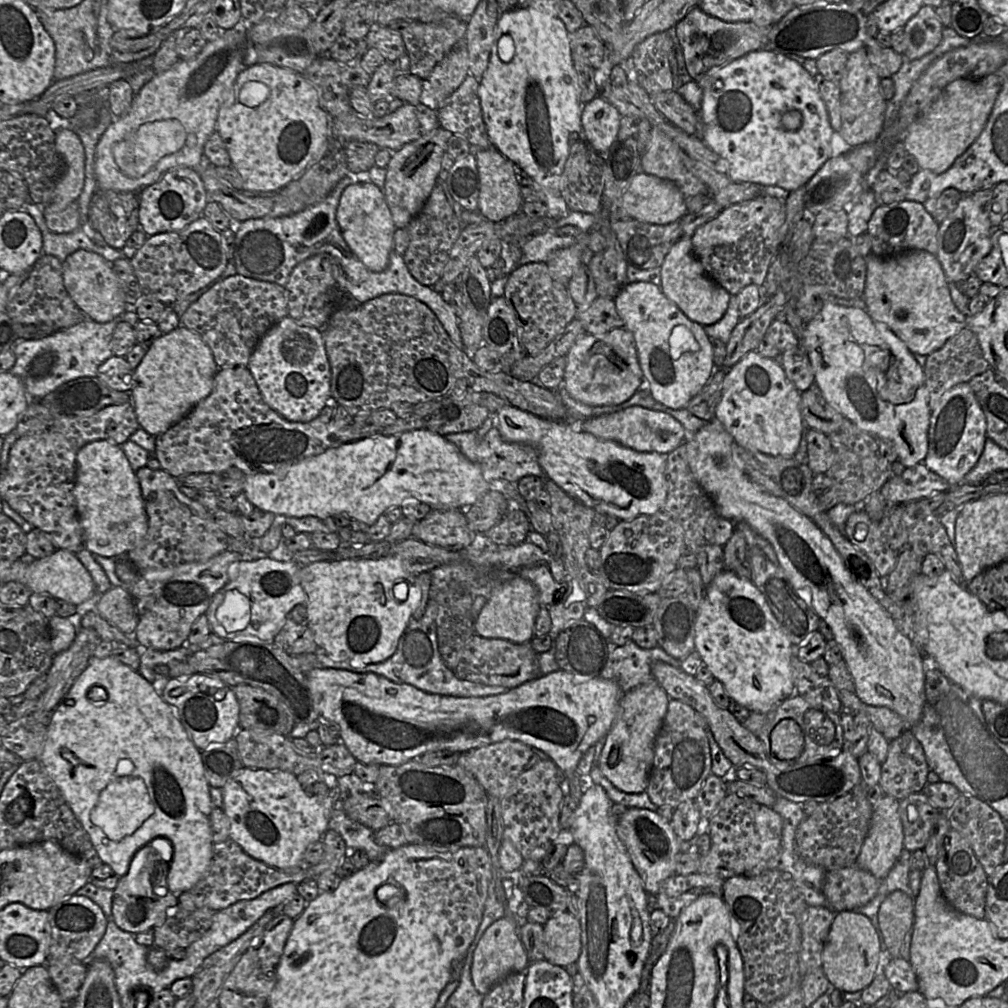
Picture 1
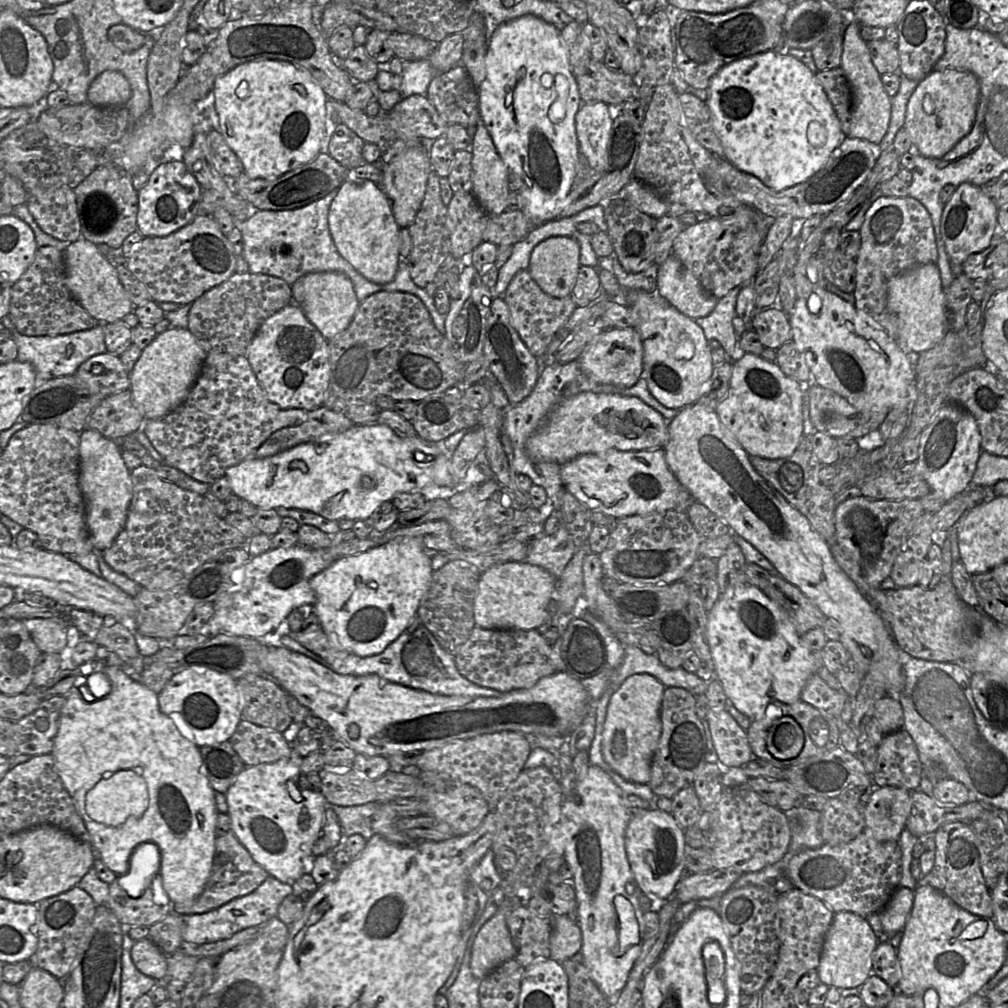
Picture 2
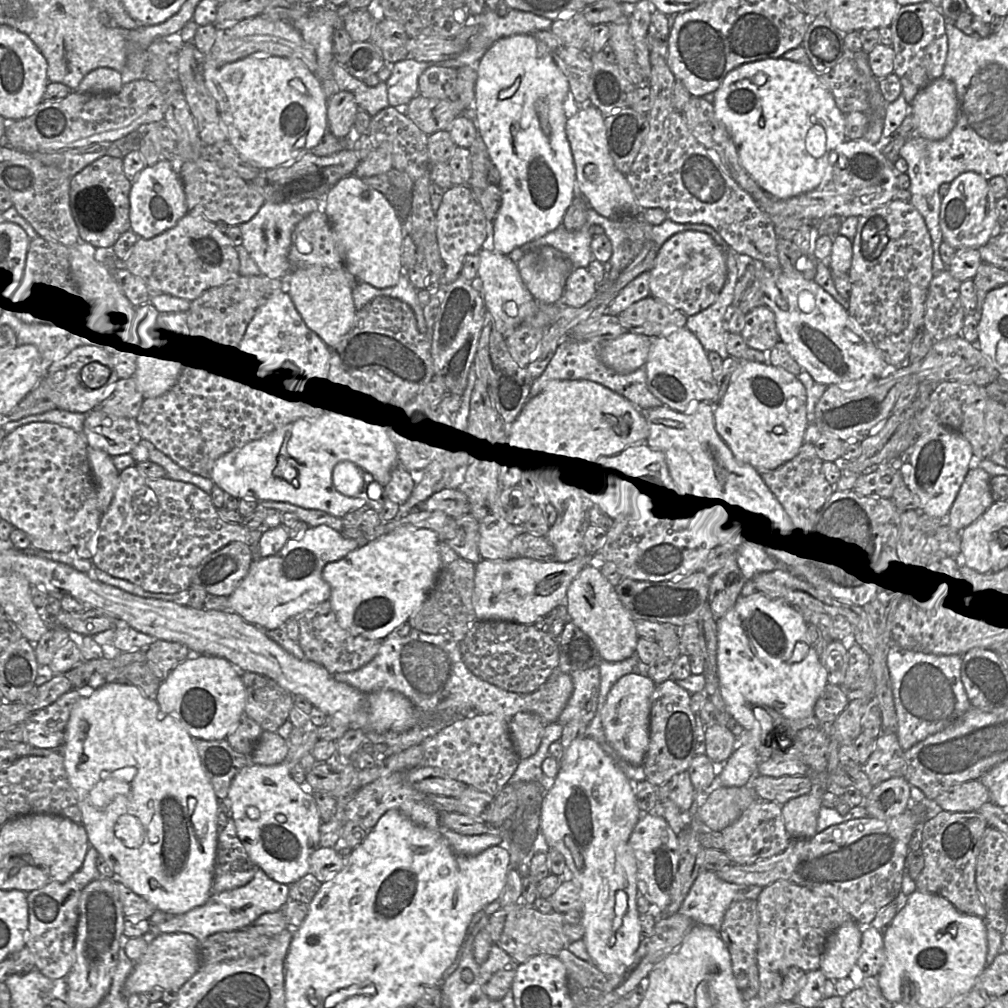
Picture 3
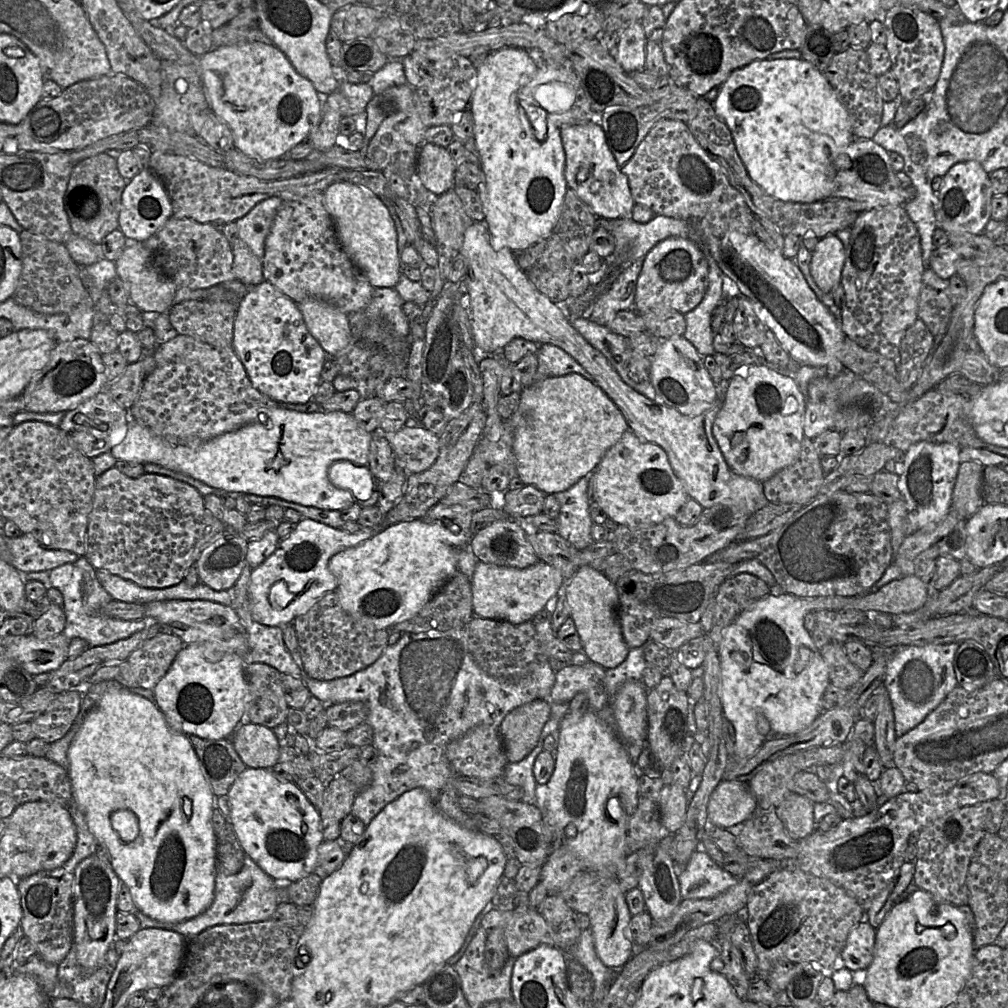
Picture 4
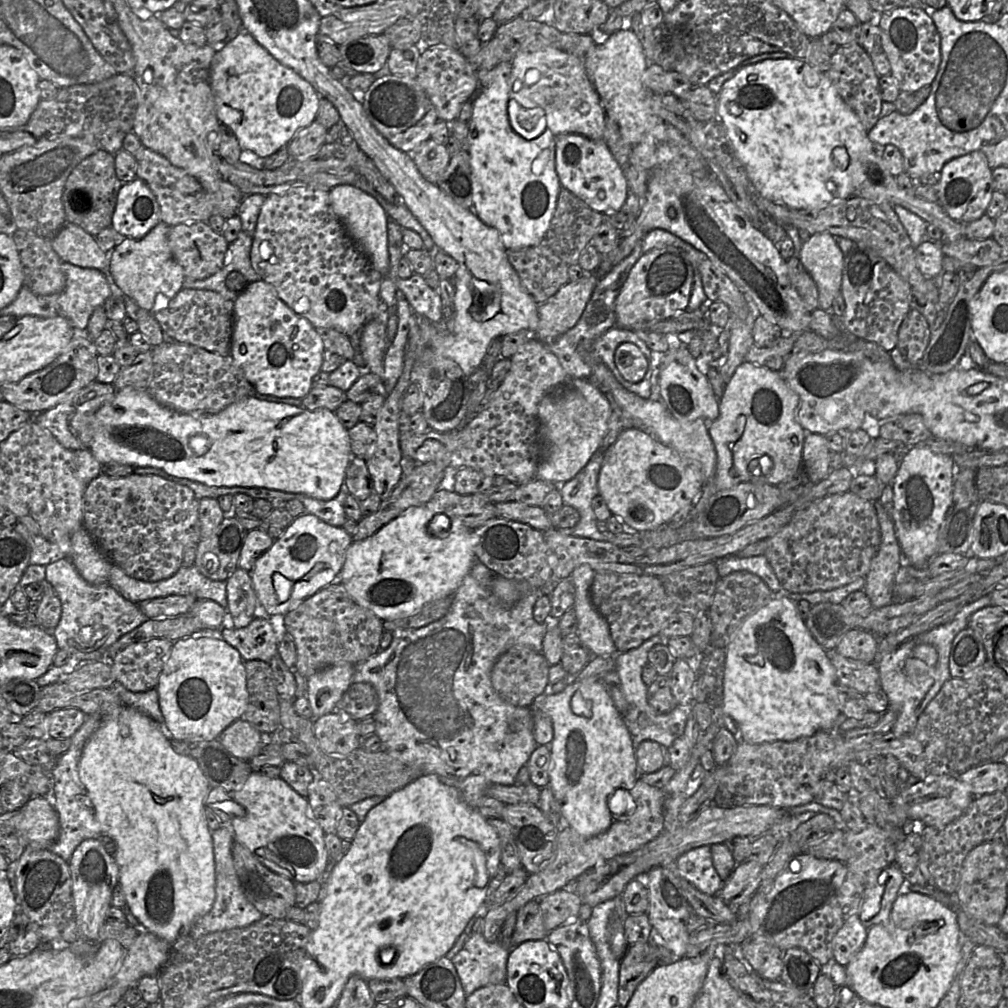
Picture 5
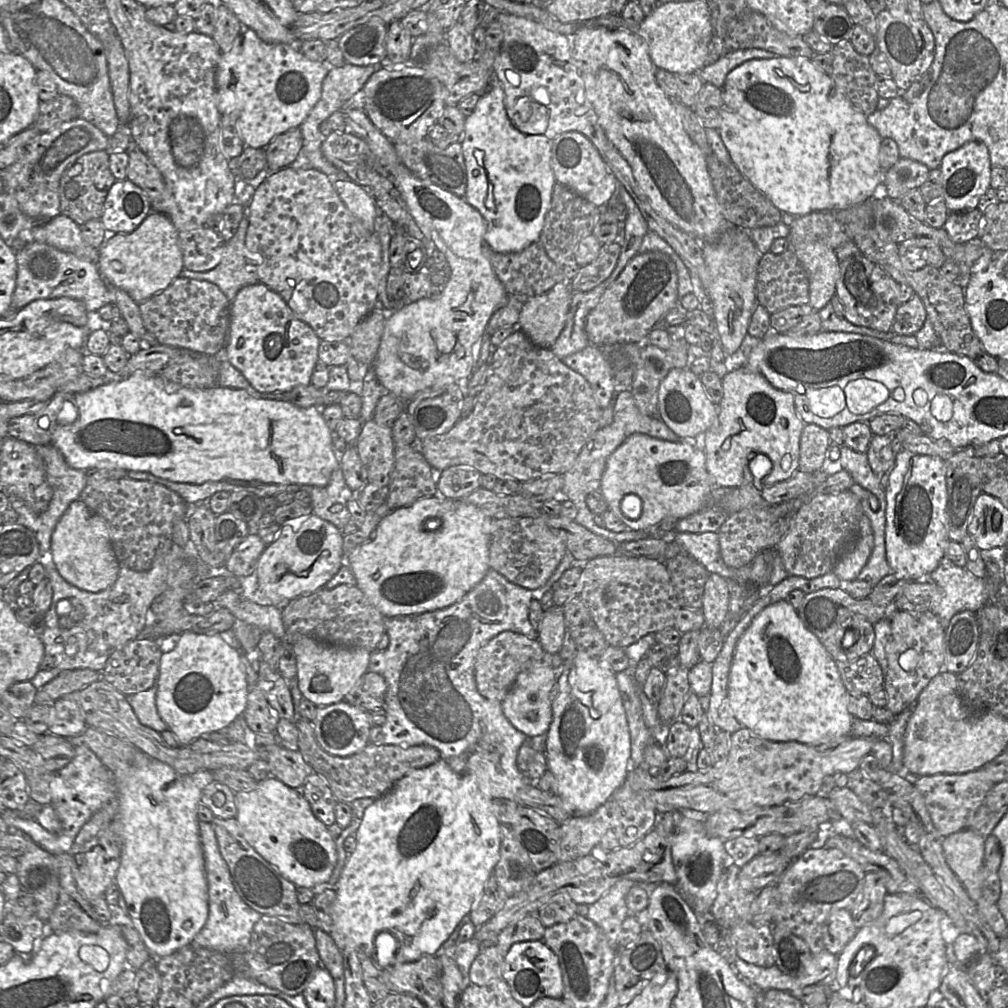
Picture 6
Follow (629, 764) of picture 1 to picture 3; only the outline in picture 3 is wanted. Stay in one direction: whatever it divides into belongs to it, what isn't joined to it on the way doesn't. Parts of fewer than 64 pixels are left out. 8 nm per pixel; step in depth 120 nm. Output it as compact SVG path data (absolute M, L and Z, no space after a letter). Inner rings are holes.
M624 675L611 688L603 708L603 728L608 743L632 765L643 765L648 751L651 695L655 688L656 684L648 676Z

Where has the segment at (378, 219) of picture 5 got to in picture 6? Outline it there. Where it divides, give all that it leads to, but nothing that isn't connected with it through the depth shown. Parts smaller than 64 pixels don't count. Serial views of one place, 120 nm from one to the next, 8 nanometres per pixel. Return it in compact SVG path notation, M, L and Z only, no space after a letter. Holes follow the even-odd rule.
M338 180L334 182L334 187L346 208L368 231L375 232L377 205L374 198L351 181Z

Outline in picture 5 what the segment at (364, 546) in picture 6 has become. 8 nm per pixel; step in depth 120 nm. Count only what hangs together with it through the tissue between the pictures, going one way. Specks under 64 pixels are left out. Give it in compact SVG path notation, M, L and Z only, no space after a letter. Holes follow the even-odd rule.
M426 505L406 509L371 536L351 543L345 552L340 582L357 604L373 612L383 622L413 615L426 604L453 595L476 561L474 530L452 518L448 531L442 530L439 535L429 533L428 525L433 518Z

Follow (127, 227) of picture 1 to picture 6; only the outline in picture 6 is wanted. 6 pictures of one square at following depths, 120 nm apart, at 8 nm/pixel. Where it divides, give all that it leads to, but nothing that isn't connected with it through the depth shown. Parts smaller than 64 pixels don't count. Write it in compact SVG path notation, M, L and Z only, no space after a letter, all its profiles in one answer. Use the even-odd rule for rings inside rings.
M106 150L81 156L61 177L59 185L61 214L69 217L78 226L90 220L100 220L106 196L115 182L109 170L109 153Z

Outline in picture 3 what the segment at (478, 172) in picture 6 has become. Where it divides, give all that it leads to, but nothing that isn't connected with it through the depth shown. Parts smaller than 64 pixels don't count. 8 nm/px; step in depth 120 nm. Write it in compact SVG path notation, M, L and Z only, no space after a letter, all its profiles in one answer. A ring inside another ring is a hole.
M533 34L501 38L481 59L475 86L475 125L487 147L490 160L500 175L498 187L501 203L493 221L493 251L508 255L515 248L544 236L562 224L567 209L578 195L575 164L566 135L566 123L580 108L566 76L555 63L548 48ZM547 120L550 127L548 135L542 130Z

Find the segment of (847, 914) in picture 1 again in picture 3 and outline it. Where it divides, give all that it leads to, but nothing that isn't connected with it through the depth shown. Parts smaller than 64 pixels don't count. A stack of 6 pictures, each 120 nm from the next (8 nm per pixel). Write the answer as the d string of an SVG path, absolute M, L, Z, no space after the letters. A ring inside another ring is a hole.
M851 919L844 922L828 937L820 970L827 979L838 980L849 976L859 955L862 930Z

